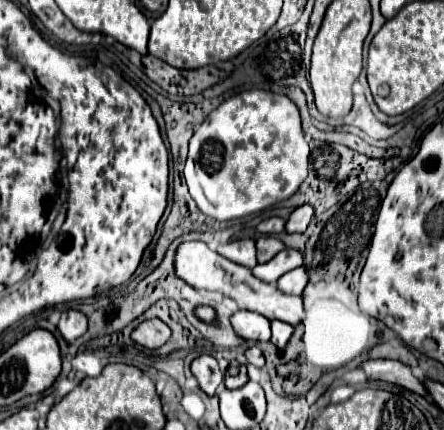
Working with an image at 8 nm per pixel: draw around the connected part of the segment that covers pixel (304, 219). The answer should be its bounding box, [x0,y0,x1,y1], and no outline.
[285,205,313,233]

